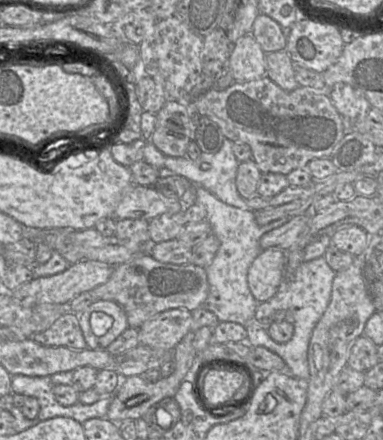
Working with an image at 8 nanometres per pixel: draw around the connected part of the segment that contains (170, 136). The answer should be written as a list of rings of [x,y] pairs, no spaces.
[[[168,100],[156,114],[155,130],[149,142],[167,156],[184,157],[191,141],[194,141],[192,103]]]

